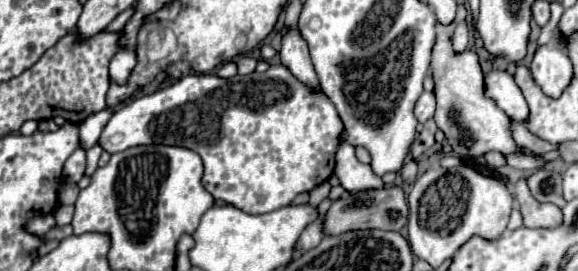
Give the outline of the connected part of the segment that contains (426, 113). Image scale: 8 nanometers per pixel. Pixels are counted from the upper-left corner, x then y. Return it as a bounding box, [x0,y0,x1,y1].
[415,93,435,123]

